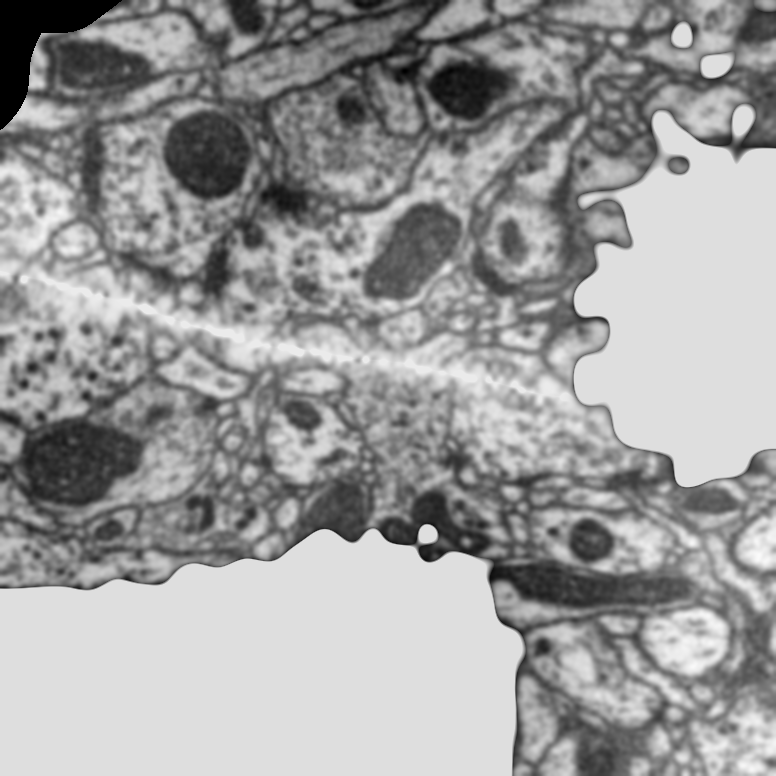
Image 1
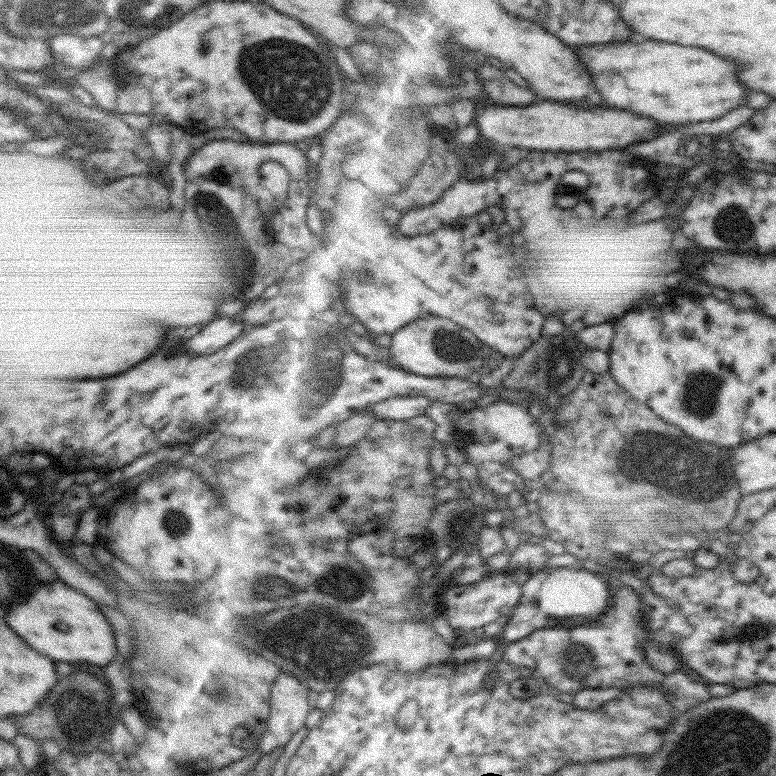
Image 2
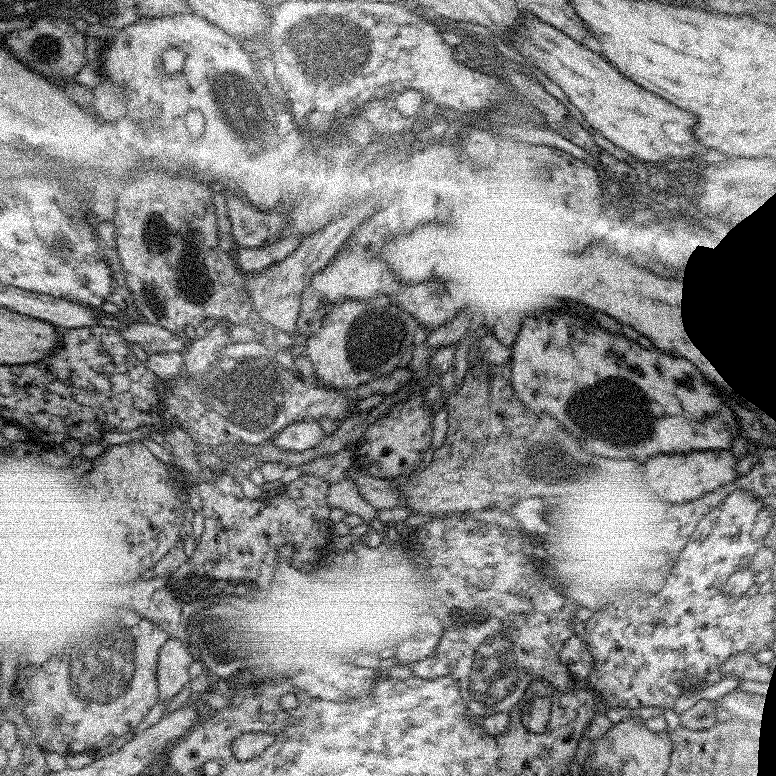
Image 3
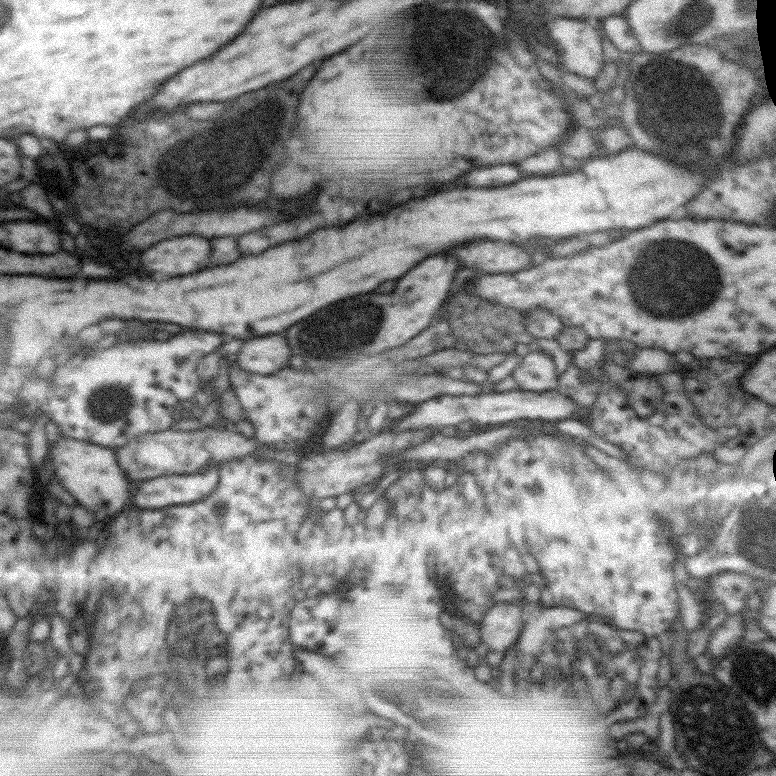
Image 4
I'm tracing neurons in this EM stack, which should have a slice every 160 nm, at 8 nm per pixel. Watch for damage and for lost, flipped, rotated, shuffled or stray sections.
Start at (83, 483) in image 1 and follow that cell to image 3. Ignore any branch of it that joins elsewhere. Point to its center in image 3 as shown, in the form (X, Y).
(489, 453)

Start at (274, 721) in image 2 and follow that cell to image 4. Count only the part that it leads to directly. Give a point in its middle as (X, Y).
(502, 626)

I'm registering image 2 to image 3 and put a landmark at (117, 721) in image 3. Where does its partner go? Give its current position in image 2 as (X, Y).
(242, 747)

